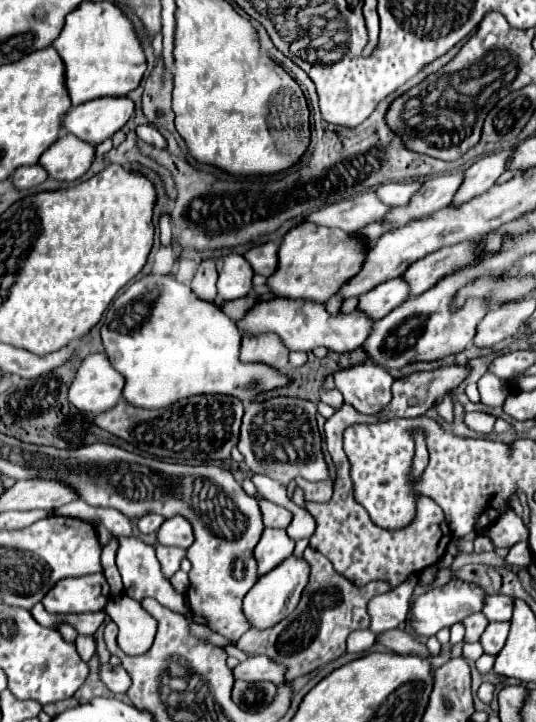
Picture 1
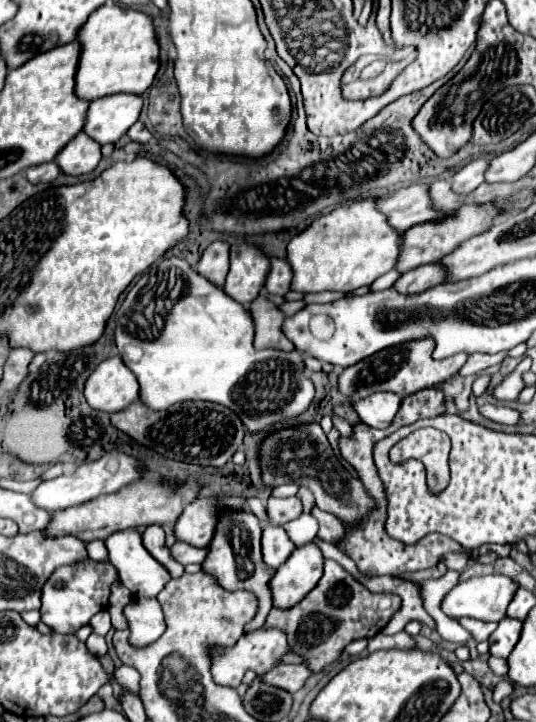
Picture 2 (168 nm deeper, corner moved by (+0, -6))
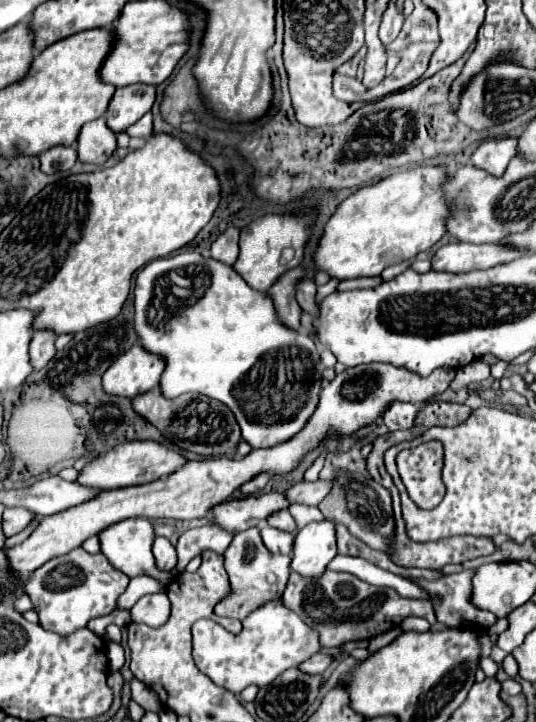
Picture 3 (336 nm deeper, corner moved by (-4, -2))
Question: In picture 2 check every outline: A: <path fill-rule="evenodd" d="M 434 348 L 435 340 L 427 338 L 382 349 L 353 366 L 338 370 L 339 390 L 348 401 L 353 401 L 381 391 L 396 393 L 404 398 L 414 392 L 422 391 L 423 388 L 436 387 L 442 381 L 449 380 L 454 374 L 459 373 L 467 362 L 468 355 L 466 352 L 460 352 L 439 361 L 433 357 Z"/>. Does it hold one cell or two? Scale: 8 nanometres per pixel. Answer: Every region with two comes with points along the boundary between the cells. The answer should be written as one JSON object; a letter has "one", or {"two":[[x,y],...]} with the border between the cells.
{"A":"one"}

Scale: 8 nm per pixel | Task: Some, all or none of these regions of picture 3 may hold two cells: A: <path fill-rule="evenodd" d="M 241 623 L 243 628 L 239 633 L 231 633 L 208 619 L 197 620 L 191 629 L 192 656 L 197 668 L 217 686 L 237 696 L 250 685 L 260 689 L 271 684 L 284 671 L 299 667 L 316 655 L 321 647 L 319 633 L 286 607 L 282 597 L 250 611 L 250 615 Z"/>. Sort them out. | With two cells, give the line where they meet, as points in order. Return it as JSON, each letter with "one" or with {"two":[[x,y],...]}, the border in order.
{"A":"one"}

